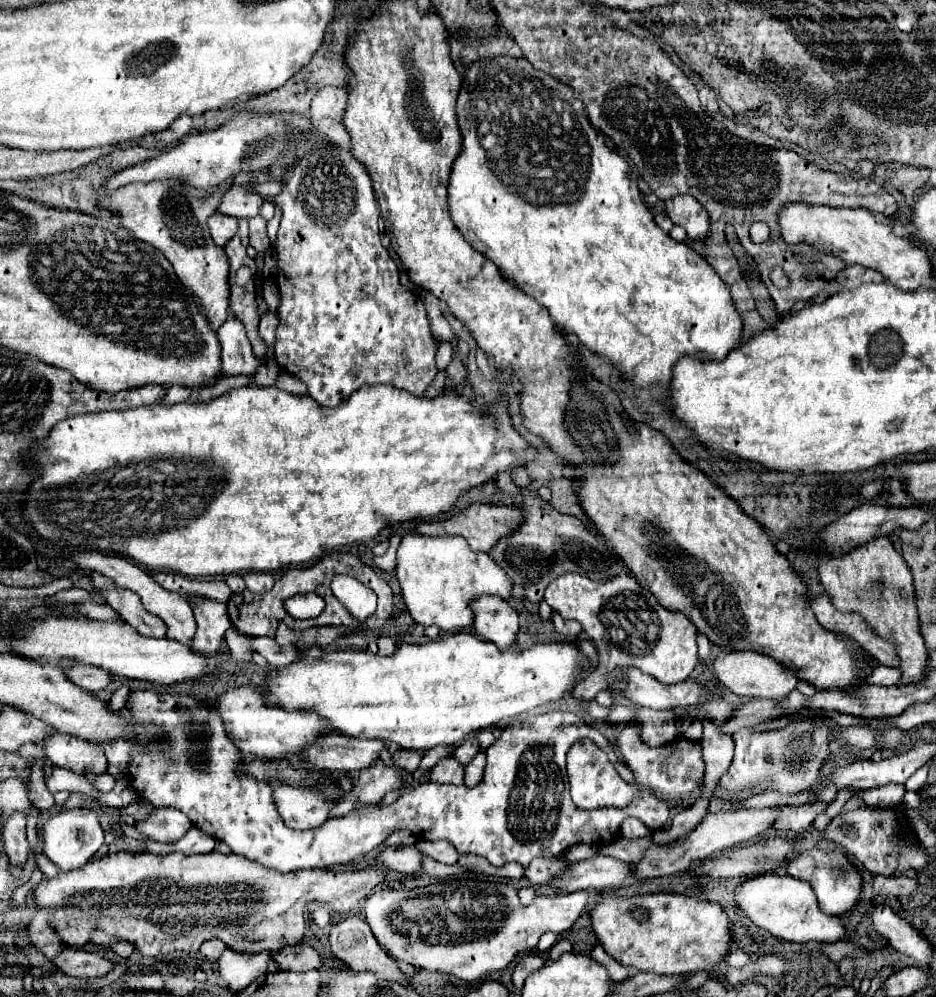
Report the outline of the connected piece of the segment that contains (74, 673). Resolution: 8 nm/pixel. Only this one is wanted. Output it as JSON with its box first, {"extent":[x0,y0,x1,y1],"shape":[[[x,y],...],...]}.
{"extent":[65,663,113,693],"shape":[[[75,663],[73,667],[67,667],[65,675],[79,687],[83,687],[87,691],[95,691],[95,693],[107,689],[107,685],[113,681],[113,675],[109,671],[105,671],[101,667],[79,665],[79,663]]]}

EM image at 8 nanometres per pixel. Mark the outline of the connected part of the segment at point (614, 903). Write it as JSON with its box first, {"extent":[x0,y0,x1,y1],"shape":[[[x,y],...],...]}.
{"extent":[591,893,731,975],"shape":[[[655,893],[635,897],[609,897],[591,911],[593,929],[611,957],[621,965],[657,975],[687,975],[697,971],[711,973],[731,951],[731,919],[717,901]]]}

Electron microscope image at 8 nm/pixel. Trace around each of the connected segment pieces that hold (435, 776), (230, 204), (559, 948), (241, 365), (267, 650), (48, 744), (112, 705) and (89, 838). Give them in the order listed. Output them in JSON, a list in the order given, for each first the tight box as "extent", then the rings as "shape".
[{"extent":[431,757,465,785],"shape":[[[455,757],[441,759],[441,761],[431,769],[431,781],[461,785],[461,783],[463,783],[463,769],[465,769],[465,767],[463,767]]]},{"extent":[217,187,263,217],"shape":[[[231,187],[223,195],[217,211],[233,217],[257,217],[261,203],[263,203],[261,195],[247,191],[243,187]]]},{"extent":[549,939,573,961],"shape":[[[559,939],[551,949],[549,949],[549,961],[557,961],[563,953],[567,953],[567,951],[571,951],[573,947],[571,947],[571,941],[569,939]]]},{"extent":[217,313,261,375],"shape":[[[229,313],[227,321],[217,329],[221,343],[221,373],[223,375],[255,375],[261,359],[251,351],[243,323]]]},{"extent":[253,637,299,665],"shape":[[[269,637],[253,639],[253,651],[261,653],[271,665],[287,665],[287,663],[293,663],[299,659],[295,645],[281,647],[275,643],[275,639],[269,639]]]},{"extent":[43,733,107,775],"shape":[[[53,733],[45,739],[43,747],[53,763],[77,775],[85,775],[87,771],[101,775],[107,771],[107,759],[101,745],[85,743],[83,739],[73,739],[65,733]]]},{"extent":[109,683,129,713],"shape":[[[123,683],[119,689],[115,691],[113,696],[111,697],[109,705],[109,709],[113,711],[113,713],[117,713],[121,708],[124,707],[125,702],[129,696],[129,686],[123,686]]]},{"extent":[43,807,103,871],"shape":[[[87,807],[69,809],[69,811],[57,811],[47,821],[47,829],[45,829],[43,841],[45,841],[45,855],[61,871],[69,871],[69,869],[83,867],[87,861],[91,861],[95,857],[95,853],[103,845],[103,829],[99,825],[97,815]]]}]

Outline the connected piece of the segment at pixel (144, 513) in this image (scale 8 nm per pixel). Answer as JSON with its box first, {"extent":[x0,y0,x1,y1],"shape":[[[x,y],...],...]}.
{"extent":[23,385,537,577],"shape":[[[365,385],[351,393],[341,405],[333,409],[321,409],[309,395],[293,395],[277,387],[239,387],[207,403],[179,403],[179,405],[149,405],[123,411],[85,413],[59,421],[49,437],[41,441],[33,453],[33,463],[41,475],[27,491],[23,519],[37,535],[73,549],[99,549],[111,555],[125,555],[145,569],[175,571],[185,577],[213,577],[247,571],[273,571],[291,563],[305,563],[321,557],[325,551],[337,545],[353,541],[369,541],[381,529],[405,523],[411,519],[435,517],[455,507],[455,501],[463,491],[485,485],[497,479],[499,473],[511,473],[517,467],[533,461],[537,451],[513,429],[509,405],[501,397],[489,407],[477,407],[463,399],[455,387],[445,389],[435,399],[417,397],[409,391],[401,391],[389,385]]]}

